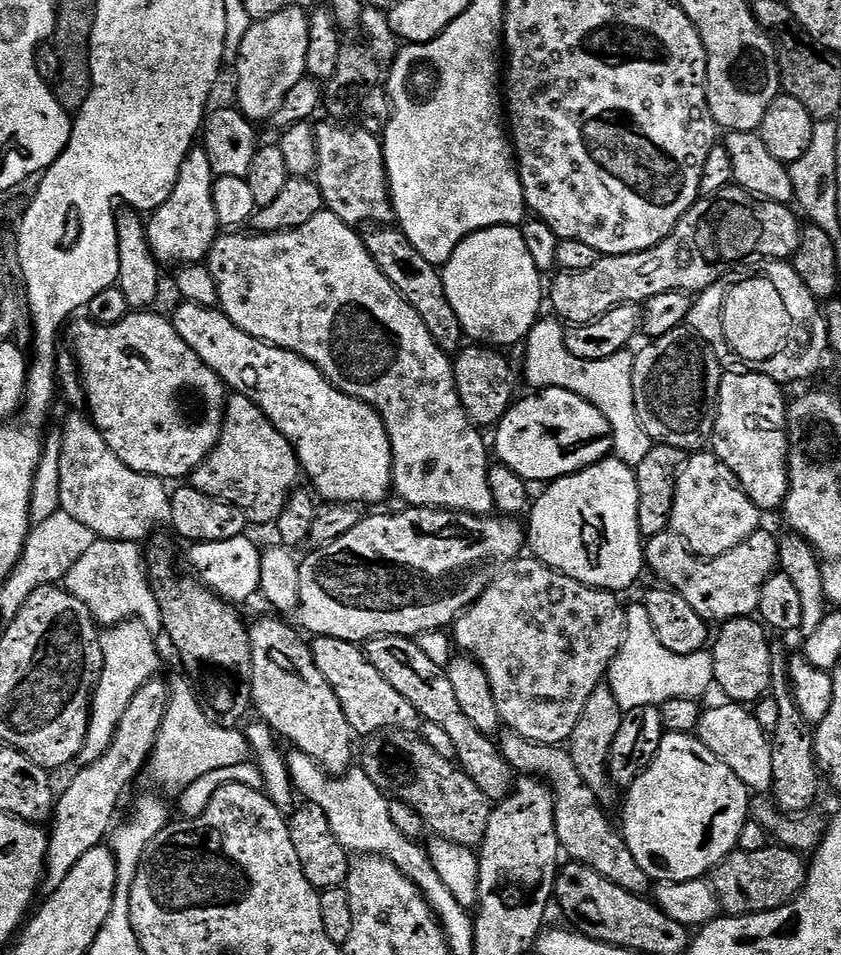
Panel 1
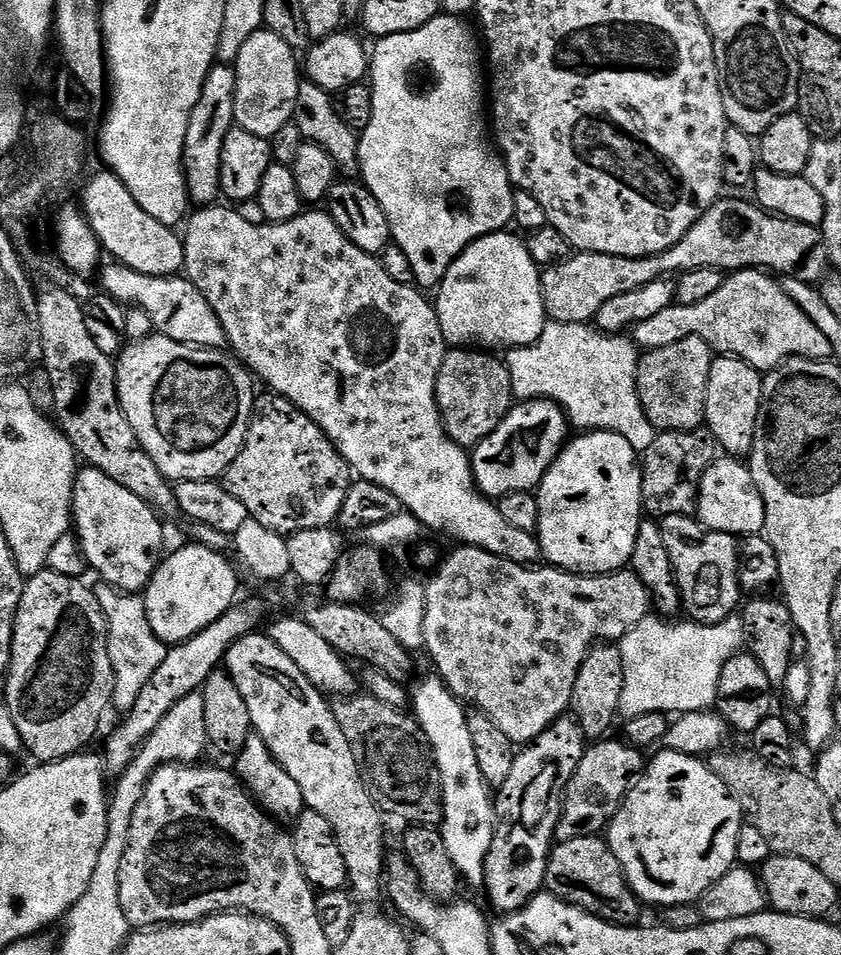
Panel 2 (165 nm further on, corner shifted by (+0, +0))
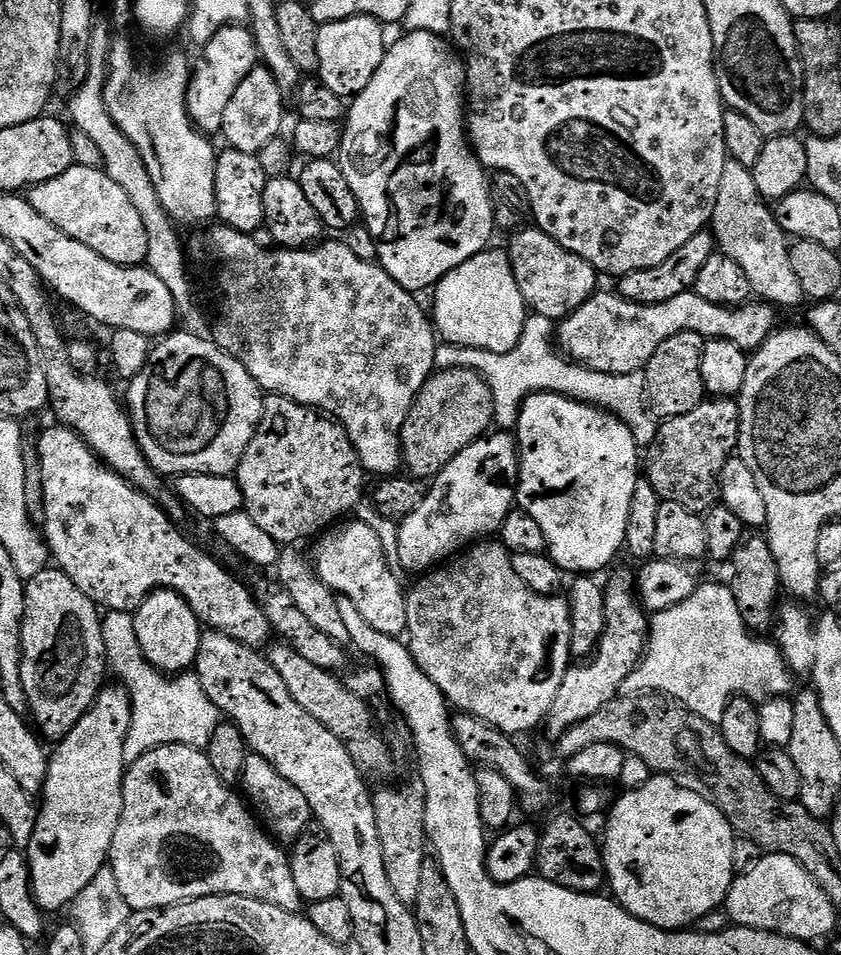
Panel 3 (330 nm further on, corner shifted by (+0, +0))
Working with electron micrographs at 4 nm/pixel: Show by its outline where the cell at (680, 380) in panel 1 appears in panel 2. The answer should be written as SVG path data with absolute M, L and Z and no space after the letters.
M687 336L682 342L670 342L670 346L649 348L641 355L636 375L638 398L657 433L692 434L696 427L704 424L706 386L710 382L713 359L714 349L697 336Z

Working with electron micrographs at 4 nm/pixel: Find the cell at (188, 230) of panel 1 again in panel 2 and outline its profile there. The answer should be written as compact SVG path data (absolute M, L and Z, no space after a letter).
M217 63L205 78L201 93L190 120L186 126L184 139L184 178L188 183L188 199L196 206L212 206L220 196L220 171L222 170L222 142L232 127L234 98L236 97L236 69L227 64Z

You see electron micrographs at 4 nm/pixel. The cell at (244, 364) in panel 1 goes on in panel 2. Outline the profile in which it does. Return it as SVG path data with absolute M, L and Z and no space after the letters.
M119 262L109 265L108 269L105 267L99 273L100 284L104 287L101 289L124 306L141 308L159 335L174 342L192 344L196 348L223 349L227 345L228 339L222 330L222 324L218 322L218 316L214 314L214 310L210 310L206 298L202 298L199 290L183 275L143 276Z

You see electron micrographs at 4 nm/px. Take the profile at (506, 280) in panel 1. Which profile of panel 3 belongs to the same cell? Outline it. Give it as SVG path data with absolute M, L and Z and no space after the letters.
M492 251L479 252L474 258L462 262L462 266L450 270L450 274L442 277L436 285L436 305L430 308L430 316L443 343L456 344L459 348L490 350L494 354L506 354L514 350L514 346L518 346L518 338L522 338L522 330L526 326L530 312L522 298L522 290L518 290L518 282L514 278L507 251Z

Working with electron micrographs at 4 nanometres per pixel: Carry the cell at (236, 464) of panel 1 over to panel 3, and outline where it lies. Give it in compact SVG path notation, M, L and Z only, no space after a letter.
M271 394L264 397L264 416L234 475L242 490L244 511L282 546L296 546L301 543L299 540L311 541L319 537L341 518L347 517L366 492L364 467L344 427L314 408Z

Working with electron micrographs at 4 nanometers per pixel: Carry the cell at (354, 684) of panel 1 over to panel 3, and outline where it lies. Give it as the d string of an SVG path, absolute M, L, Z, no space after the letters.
M54 424L41 436L38 456L44 494L45 543L55 567L66 573L74 586L78 586L86 598L93 600L97 608L109 612L135 613L150 593L157 588L169 588L186 598L190 610L194 610L205 629L226 634L234 638L234 642L242 642L254 649L269 643L268 636L273 635L272 626L253 591L231 576L210 553L191 544L153 497L145 496L117 472L107 468L77 432L64 425Z

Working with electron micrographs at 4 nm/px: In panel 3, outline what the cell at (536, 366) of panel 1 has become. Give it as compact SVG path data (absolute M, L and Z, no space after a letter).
M529 315L522 330L522 338L518 338L518 346L514 346L514 350L506 354L494 354L490 350L459 348L456 344L441 343L434 354L434 369L441 372L451 368L474 370L488 383L490 394L494 398L492 419L497 429L515 429L520 417L520 407L524 405L526 397L533 396L535 392L553 392L611 412L628 427L630 434L634 434L637 449L647 450L656 437L658 421L648 407L643 375L638 372L602 374L598 370L590 370L585 364L569 360L560 351L554 339L554 321L545 316Z

